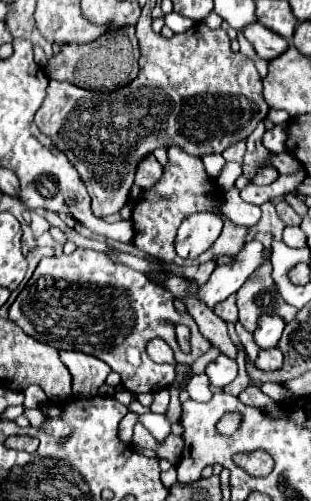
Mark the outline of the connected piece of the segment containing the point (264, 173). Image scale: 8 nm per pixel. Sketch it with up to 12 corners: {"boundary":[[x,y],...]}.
{"boundary":[[272,166],[260,168],[252,182],[272,184],[278,178],[278,170]]}

